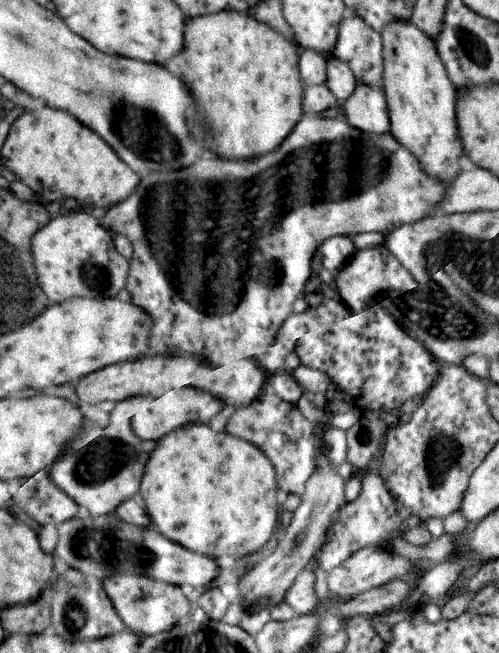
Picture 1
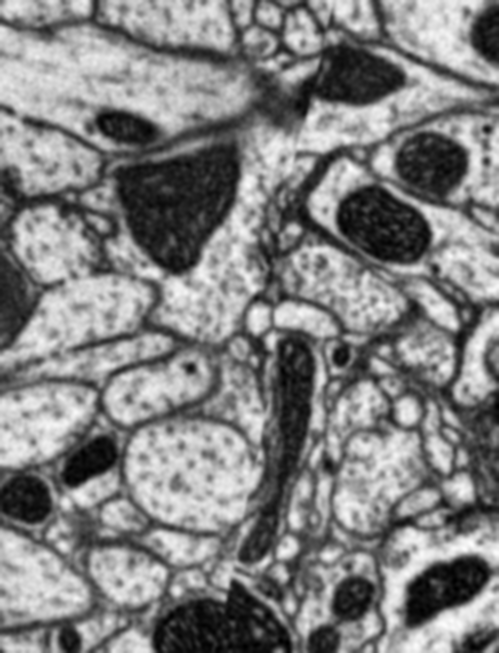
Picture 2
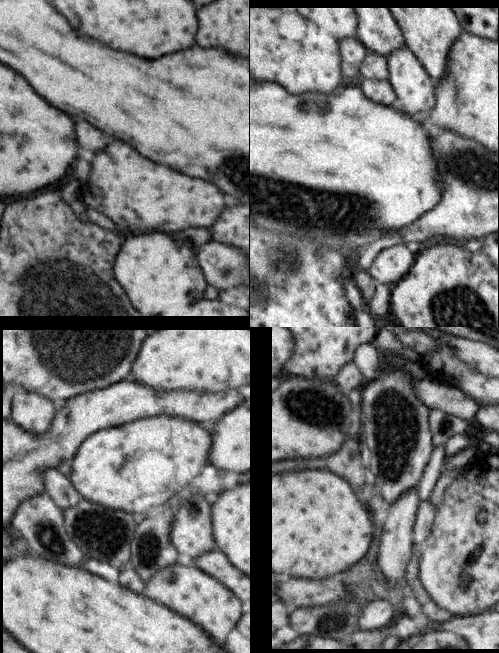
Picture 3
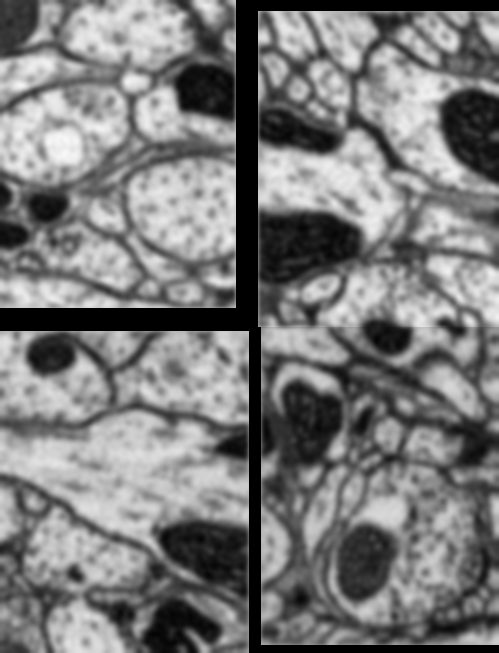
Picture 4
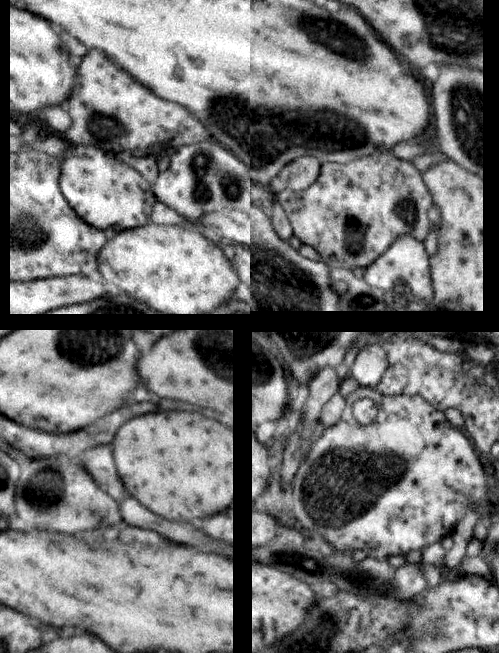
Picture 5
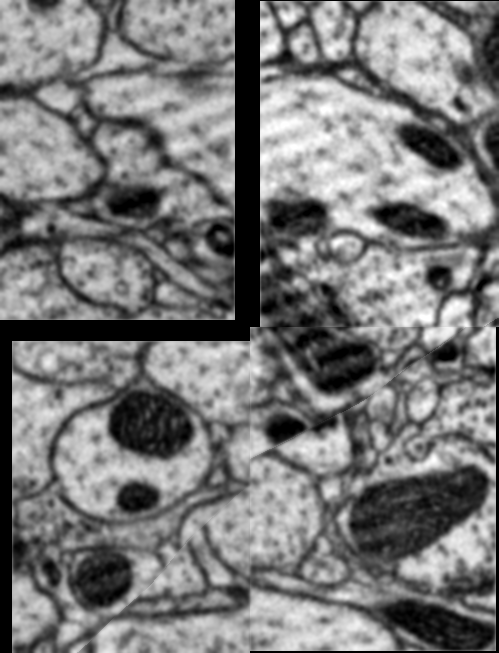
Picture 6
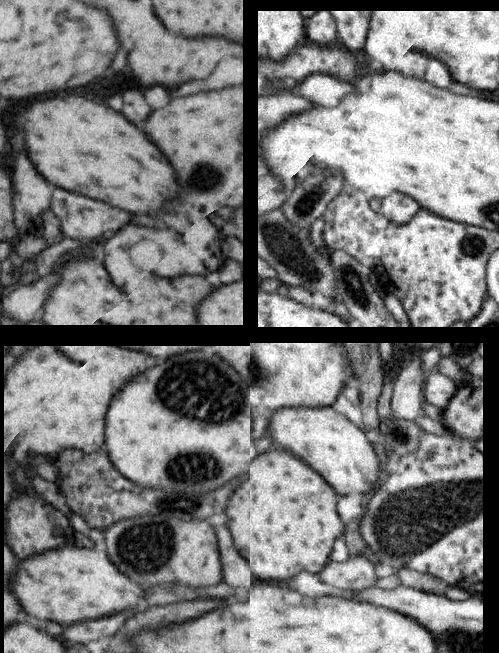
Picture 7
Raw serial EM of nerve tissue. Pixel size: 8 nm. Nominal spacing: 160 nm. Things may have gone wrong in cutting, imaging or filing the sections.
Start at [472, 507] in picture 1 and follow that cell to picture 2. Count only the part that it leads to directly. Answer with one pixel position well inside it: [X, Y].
[475, 380]

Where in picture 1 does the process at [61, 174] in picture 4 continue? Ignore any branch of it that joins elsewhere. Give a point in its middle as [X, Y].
[8, 439]

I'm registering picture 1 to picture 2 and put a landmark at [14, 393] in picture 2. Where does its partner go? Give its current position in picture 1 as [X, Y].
[28, 405]

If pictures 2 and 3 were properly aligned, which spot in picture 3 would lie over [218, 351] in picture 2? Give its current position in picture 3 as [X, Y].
[331, 398]

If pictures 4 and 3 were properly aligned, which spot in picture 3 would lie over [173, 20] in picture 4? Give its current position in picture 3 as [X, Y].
[284, 339]

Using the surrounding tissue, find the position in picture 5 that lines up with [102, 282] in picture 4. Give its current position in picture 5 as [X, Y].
[77, 527]

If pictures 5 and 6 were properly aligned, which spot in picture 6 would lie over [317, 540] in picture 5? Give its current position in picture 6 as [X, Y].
[370, 579]

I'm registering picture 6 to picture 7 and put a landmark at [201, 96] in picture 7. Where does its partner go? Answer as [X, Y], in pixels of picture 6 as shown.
[159, 103]

